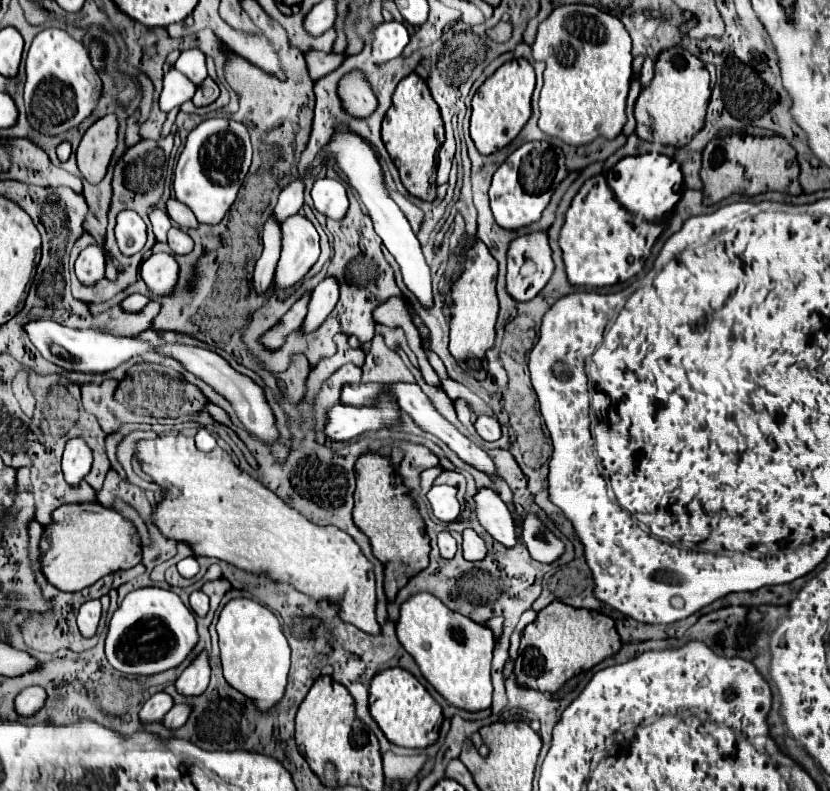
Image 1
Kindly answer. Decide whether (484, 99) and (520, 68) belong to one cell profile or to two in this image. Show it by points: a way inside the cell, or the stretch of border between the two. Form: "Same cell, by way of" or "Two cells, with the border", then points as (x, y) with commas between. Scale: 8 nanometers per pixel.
Same cell, by way of (504, 86)

